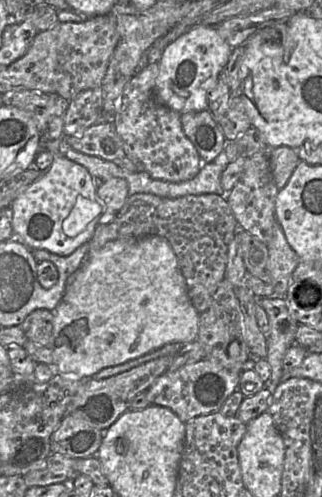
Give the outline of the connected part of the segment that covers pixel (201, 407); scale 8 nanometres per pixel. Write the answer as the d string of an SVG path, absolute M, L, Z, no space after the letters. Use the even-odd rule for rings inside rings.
M204 359L186 364L175 371L167 371L147 390L151 405L172 410L186 423L200 415L219 411L225 400L238 389L241 373L231 372L215 361Z

